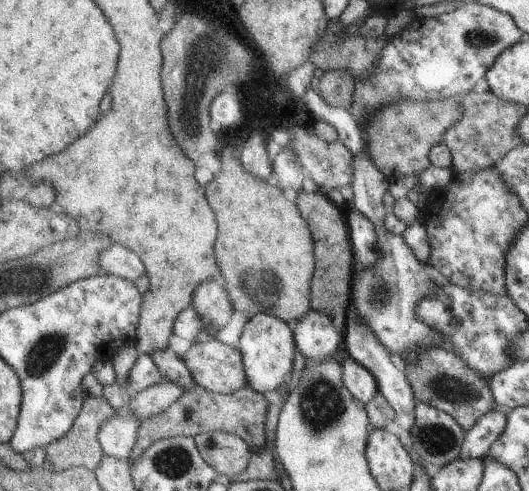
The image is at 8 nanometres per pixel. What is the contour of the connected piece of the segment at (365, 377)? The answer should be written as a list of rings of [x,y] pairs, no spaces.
[[[354,358],[346,359],[343,365],[345,386],[362,403],[367,404],[378,392],[379,385],[375,375]]]

